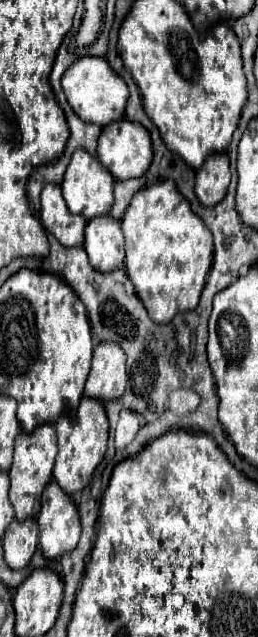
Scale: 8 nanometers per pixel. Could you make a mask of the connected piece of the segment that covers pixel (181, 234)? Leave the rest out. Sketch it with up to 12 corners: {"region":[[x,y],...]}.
{"region":[[175,182],[121,218],[151,320],[193,310],[213,238]]}

